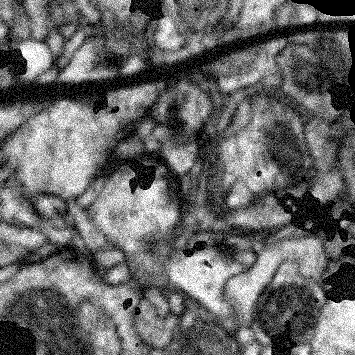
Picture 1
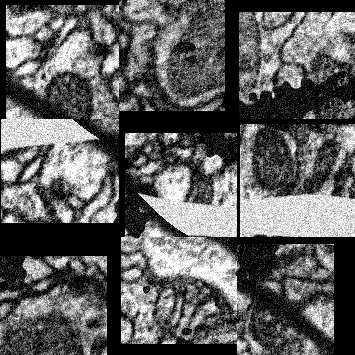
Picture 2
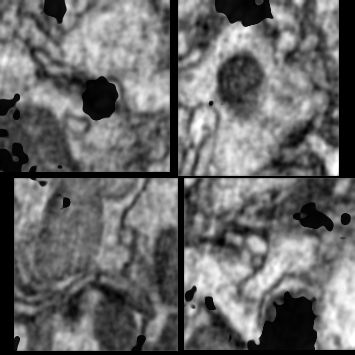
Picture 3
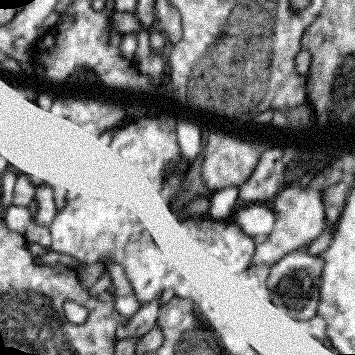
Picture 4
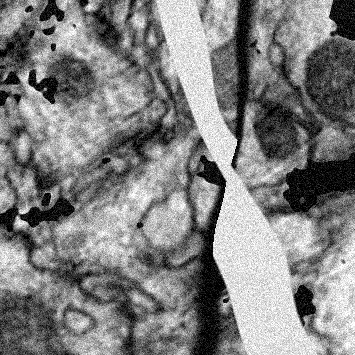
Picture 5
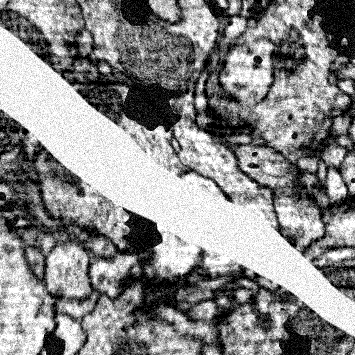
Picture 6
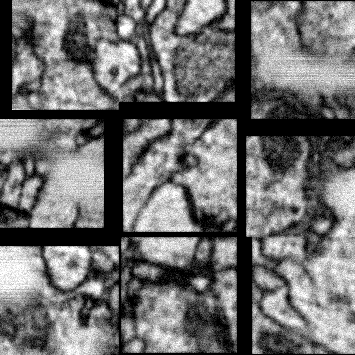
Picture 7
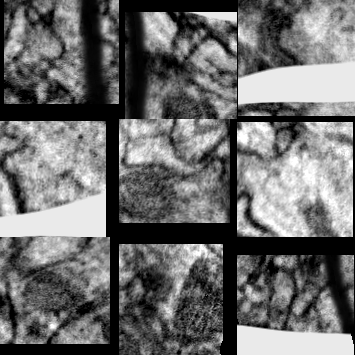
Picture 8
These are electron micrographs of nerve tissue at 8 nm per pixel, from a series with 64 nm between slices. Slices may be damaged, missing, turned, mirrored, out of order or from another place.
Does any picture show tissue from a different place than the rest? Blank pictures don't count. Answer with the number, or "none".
none

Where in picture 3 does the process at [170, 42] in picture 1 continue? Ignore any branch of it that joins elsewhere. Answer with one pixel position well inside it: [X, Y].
[66, 227]

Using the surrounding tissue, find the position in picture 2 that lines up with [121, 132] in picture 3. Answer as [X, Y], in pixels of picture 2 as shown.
[146, 298]

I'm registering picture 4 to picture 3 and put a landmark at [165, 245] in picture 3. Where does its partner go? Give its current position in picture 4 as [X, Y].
[342, 76]

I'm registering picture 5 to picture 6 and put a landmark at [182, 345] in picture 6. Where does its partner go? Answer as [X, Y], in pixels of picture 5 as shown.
[169, 334]

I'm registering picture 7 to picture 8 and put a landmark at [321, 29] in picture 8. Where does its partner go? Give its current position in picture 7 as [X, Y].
[351, 190]

